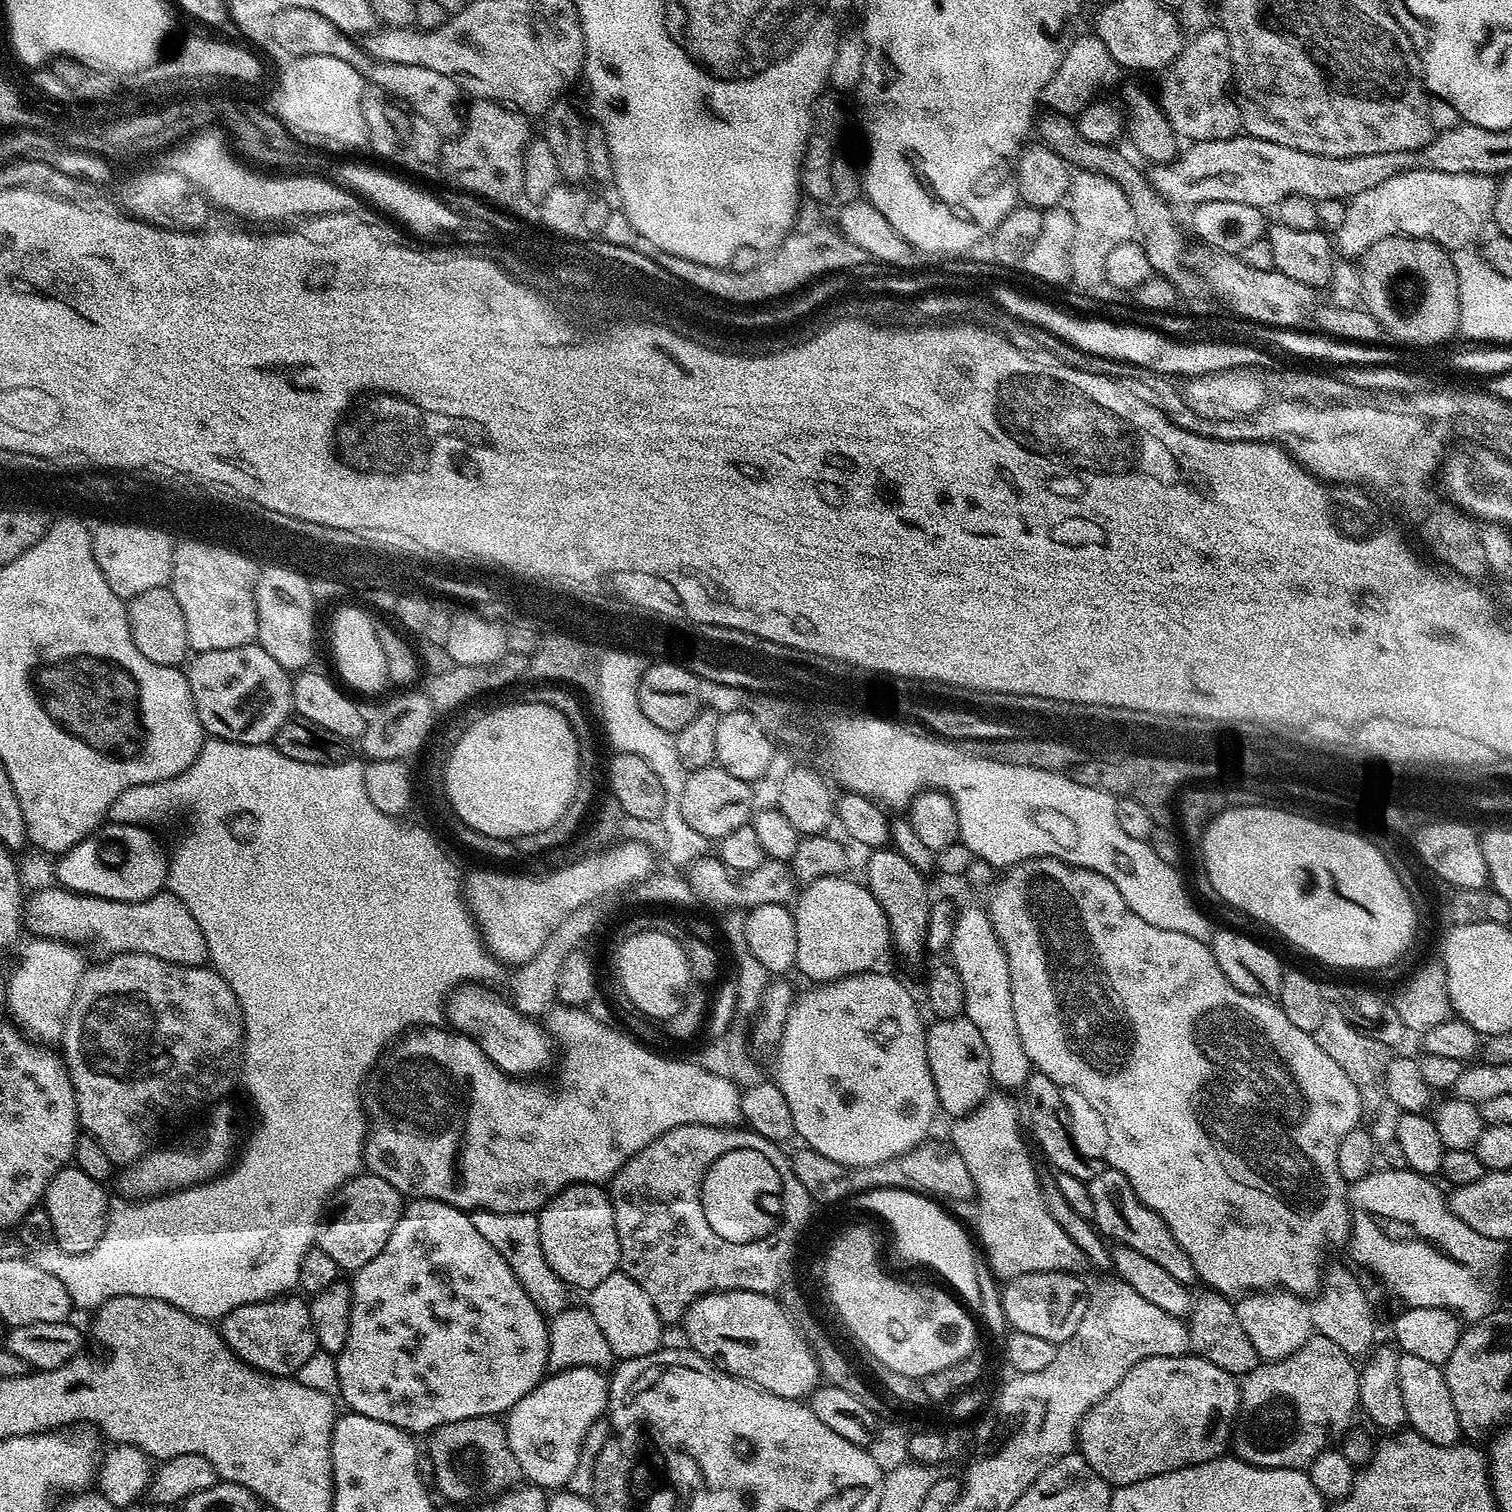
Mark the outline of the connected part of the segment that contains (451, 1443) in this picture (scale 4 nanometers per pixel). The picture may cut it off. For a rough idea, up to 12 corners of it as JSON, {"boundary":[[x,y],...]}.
{"boundary":[[462,1418],[427,1440],[435,1491],[471,1506],[521,1483],[508,1429]]}

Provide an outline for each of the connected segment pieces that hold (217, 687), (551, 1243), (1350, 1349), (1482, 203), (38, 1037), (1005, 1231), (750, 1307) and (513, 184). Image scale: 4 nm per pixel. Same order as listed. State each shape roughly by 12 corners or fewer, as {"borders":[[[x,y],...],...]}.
{"borders":[[[259,643],[195,653],[186,675],[209,737],[266,744],[293,677]],[[572,1184],[538,1215],[542,1254],[569,1289],[618,1271],[612,1197]],[[1336,1264],[1310,1304],[1315,1335],[1348,1356],[1377,1343],[1359,1278]],[[1403,172],[1347,201],[1344,258],[1417,236],[1469,247],[1497,181]],[[29,939],[7,977],[7,1015],[29,1040],[63,1041],[86,961]],[[1000,1090],[953,1123],[1000,1282],[1083,1273]],[[711,1292],[687,1347],[787,1400],[821,1383],[775,1295]],[[467,105],[442,165],[461,193],[496,206],[524,194],[529,117]]]}

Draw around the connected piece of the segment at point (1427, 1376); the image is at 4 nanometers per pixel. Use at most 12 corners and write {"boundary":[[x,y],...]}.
{"boundary":[[1398,1362],[1407,1427],[1438,1446],[1461,1443],[1443,1367]]}

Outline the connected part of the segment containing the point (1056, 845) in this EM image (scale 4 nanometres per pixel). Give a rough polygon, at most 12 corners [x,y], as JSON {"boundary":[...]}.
{"boundary":[[836,728],[831,779],[903,809],[947,792],[959,843],[1114,882],[1150,926],[1211,941],[1117,797],[933,734]]}

